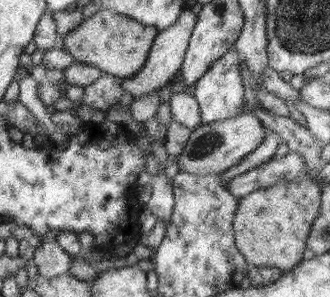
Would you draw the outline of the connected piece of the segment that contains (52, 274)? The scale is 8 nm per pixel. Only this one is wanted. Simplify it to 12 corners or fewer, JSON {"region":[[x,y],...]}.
{"region":[[54,241],[32,259],[43,278],[70,274],[72,257]]}

